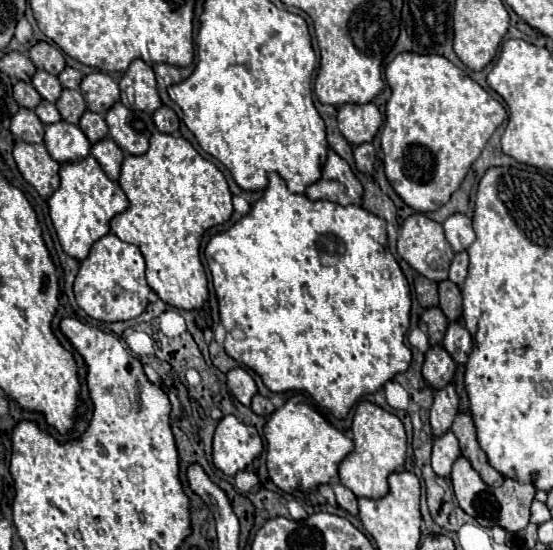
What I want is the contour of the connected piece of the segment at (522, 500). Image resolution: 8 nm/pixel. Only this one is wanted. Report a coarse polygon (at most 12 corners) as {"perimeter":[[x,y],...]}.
{"perimeter":[[458,456],[450,478],[480,526],[520,532],[536,496],[506,478],[492,488]]}

